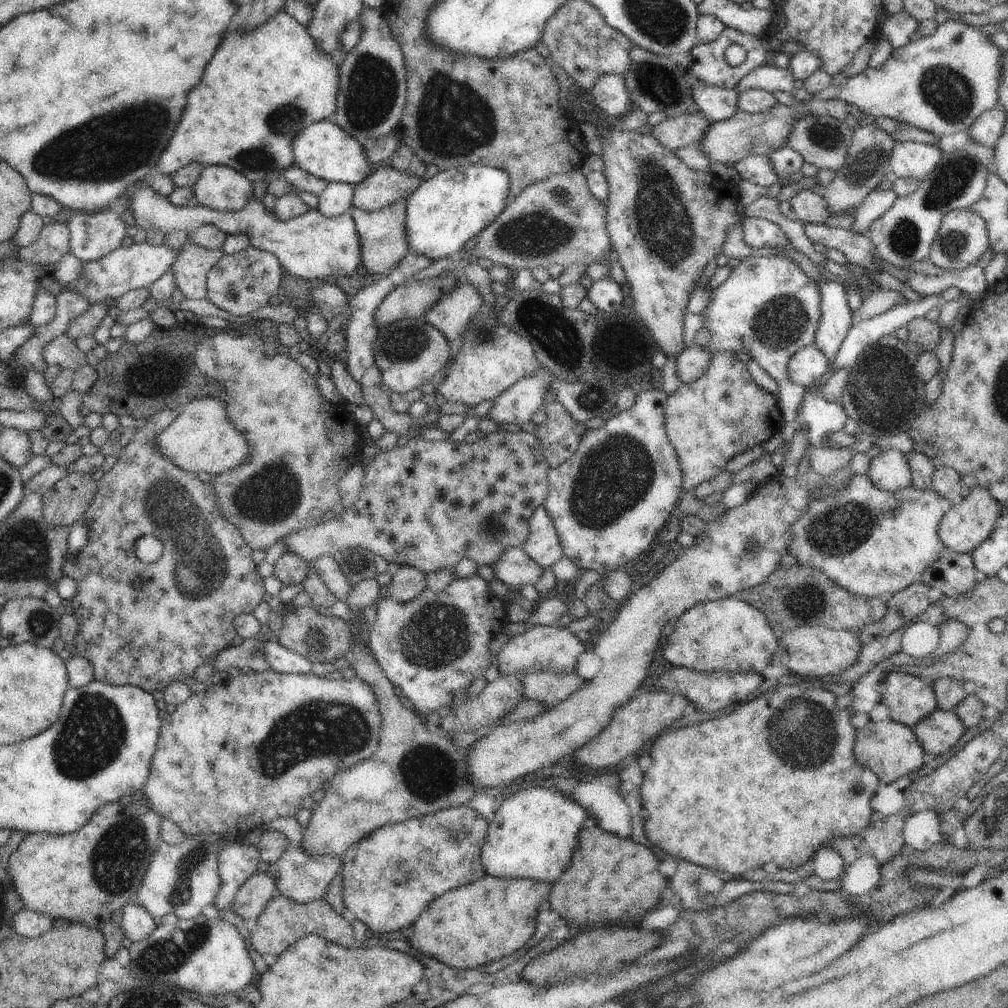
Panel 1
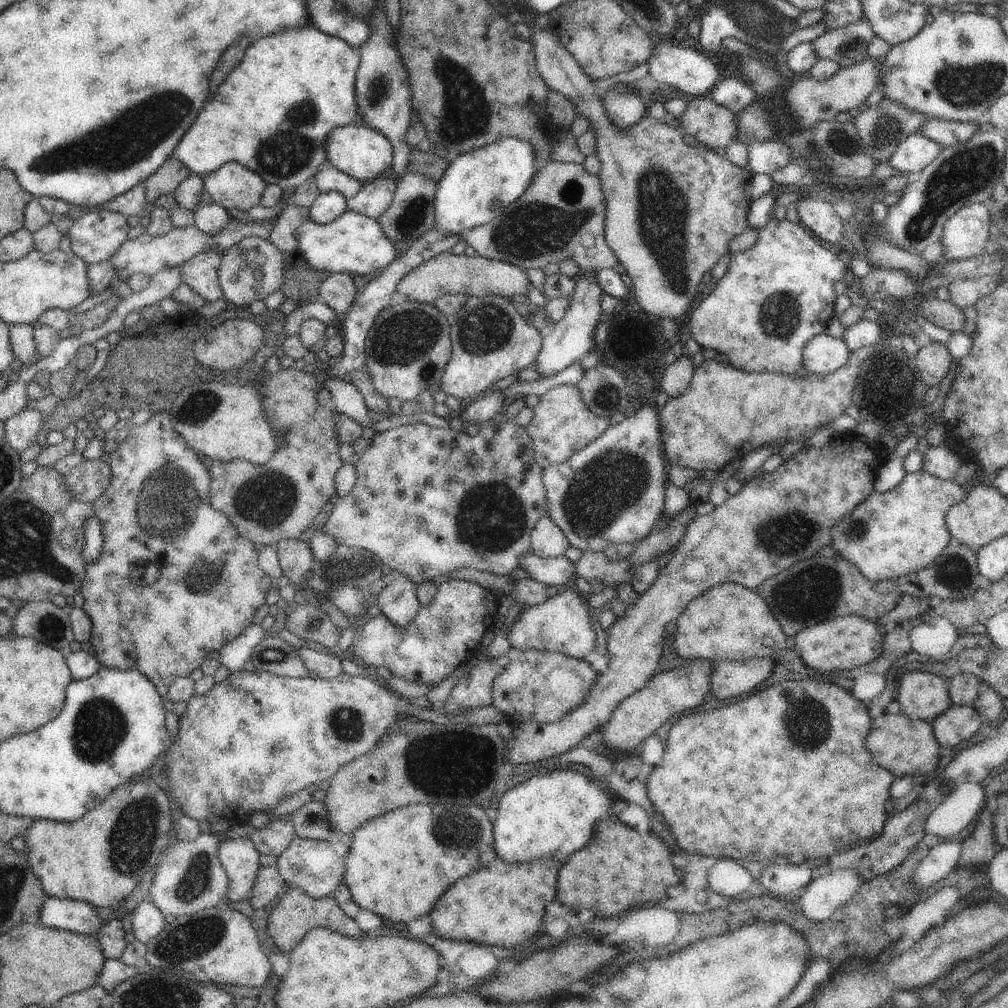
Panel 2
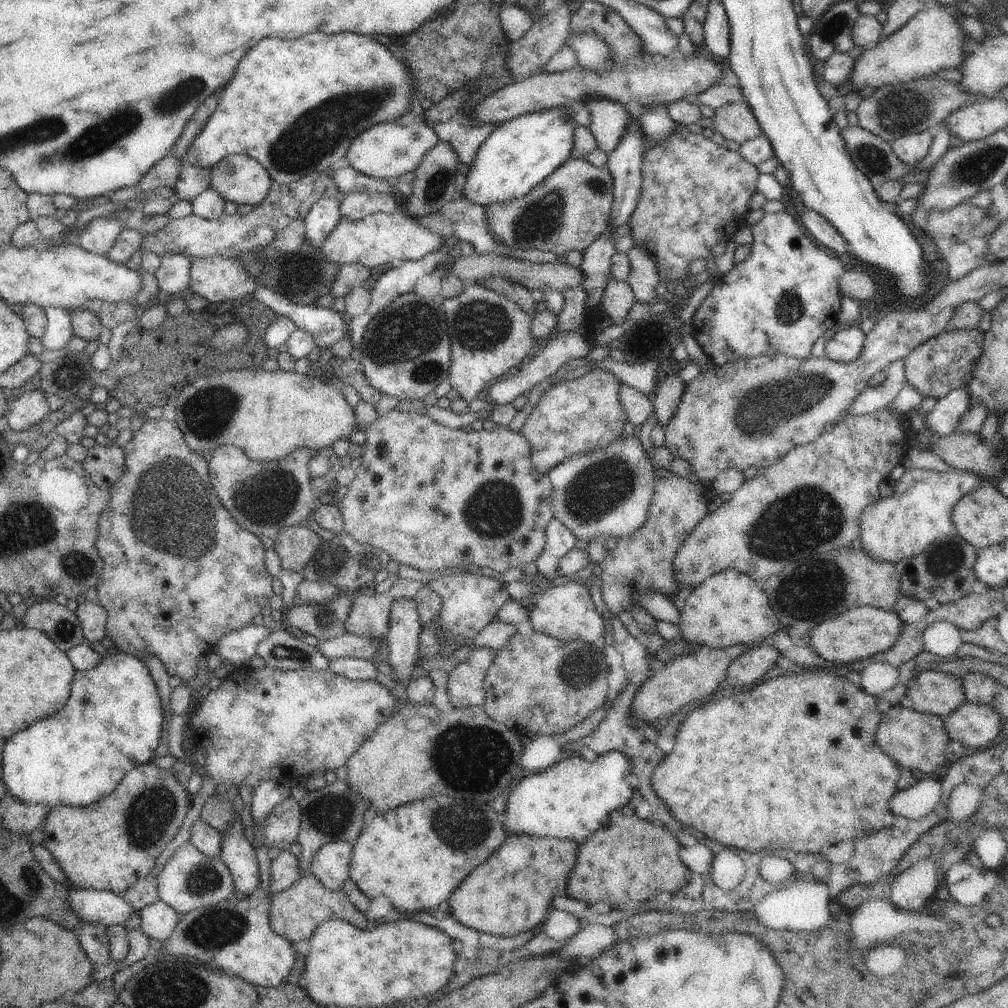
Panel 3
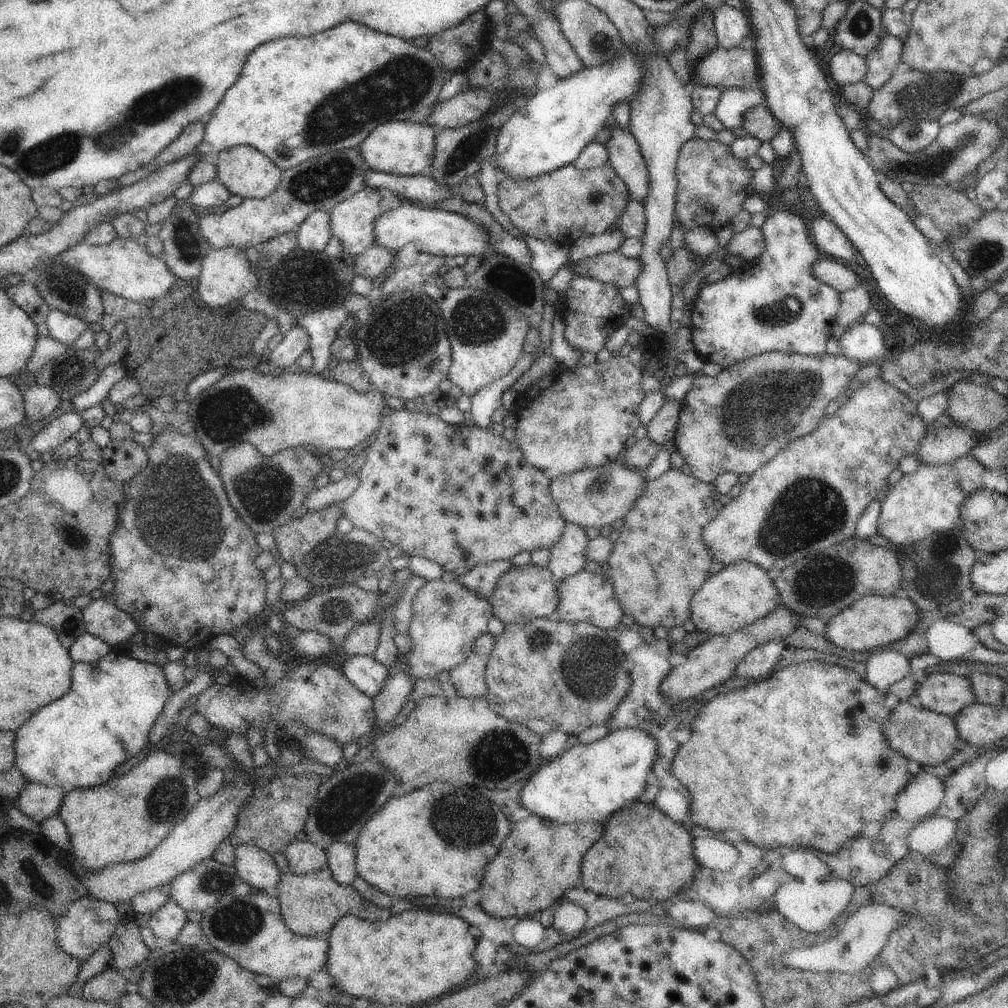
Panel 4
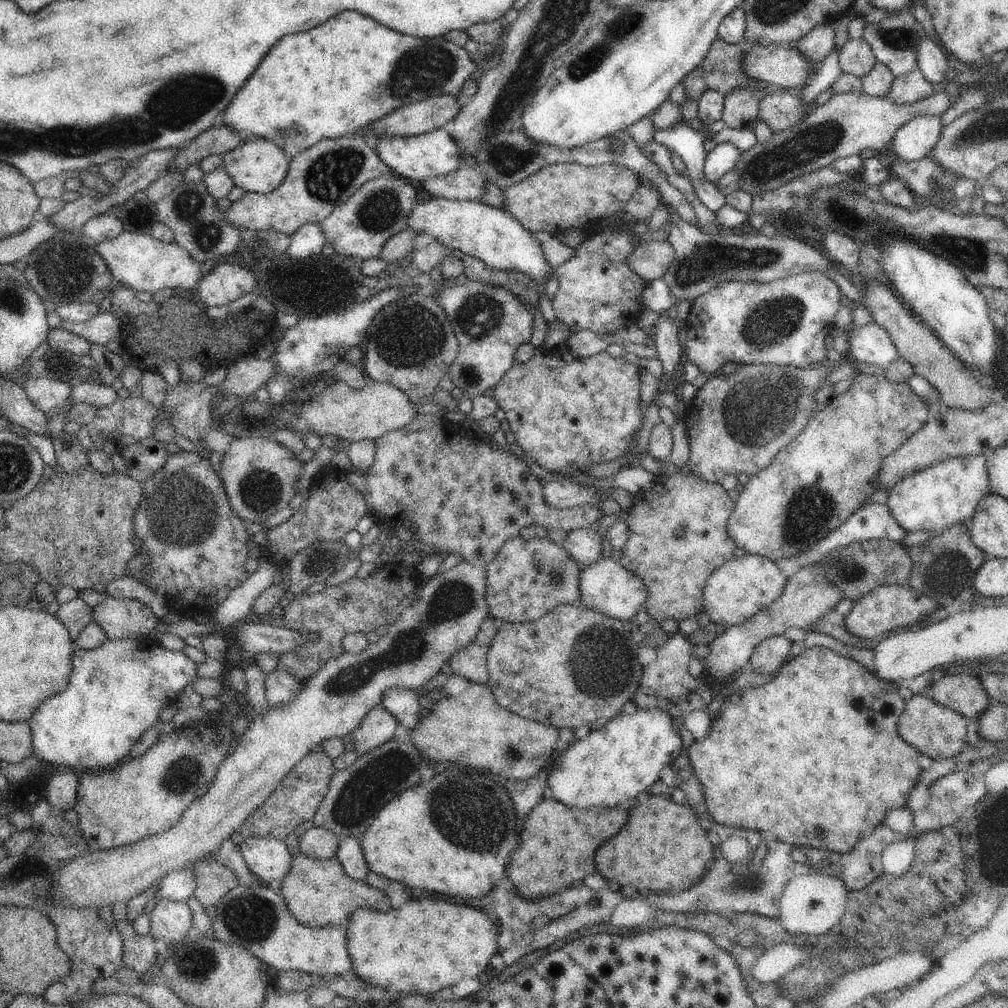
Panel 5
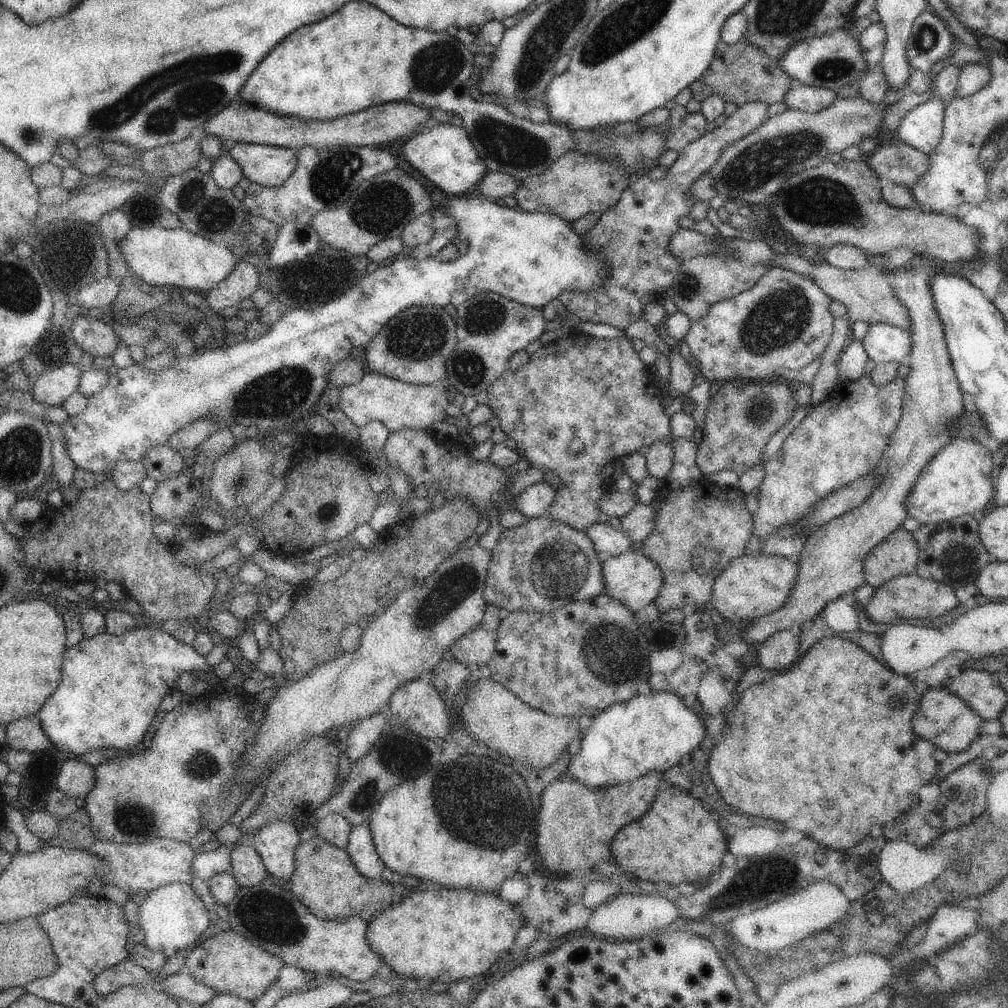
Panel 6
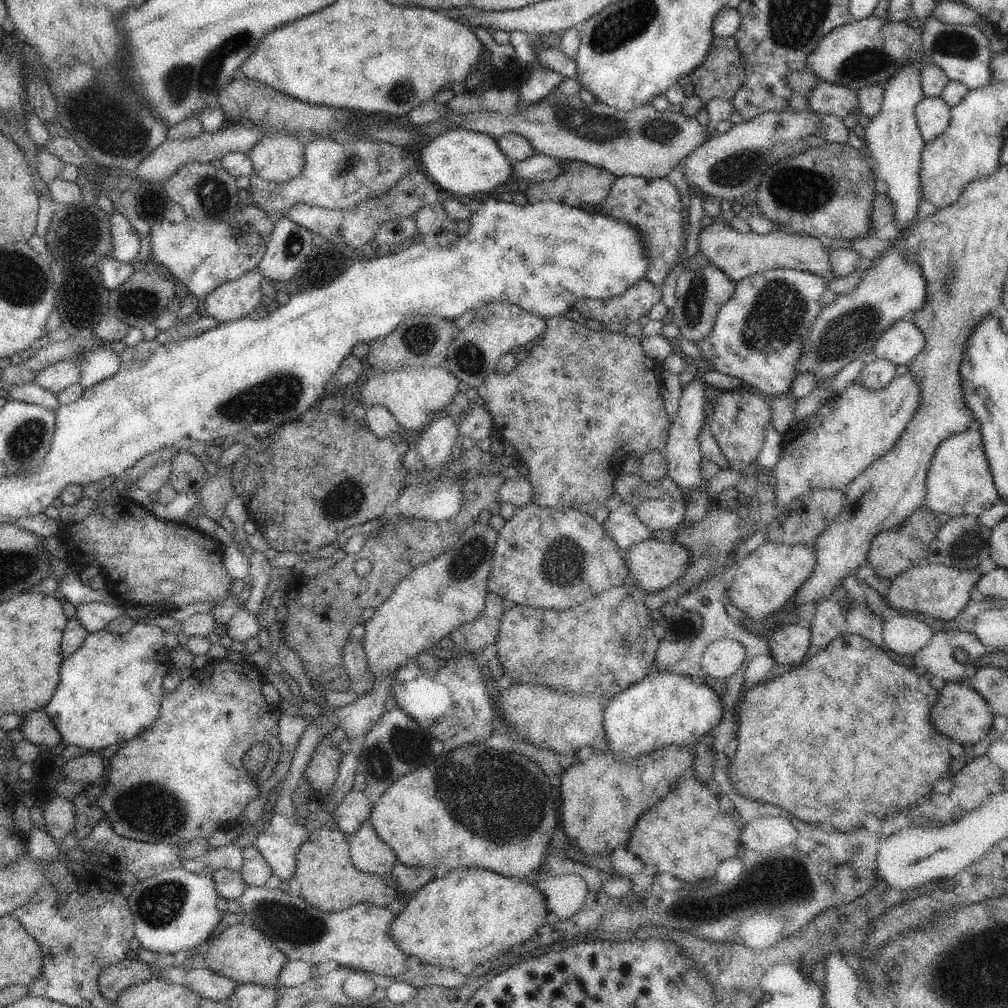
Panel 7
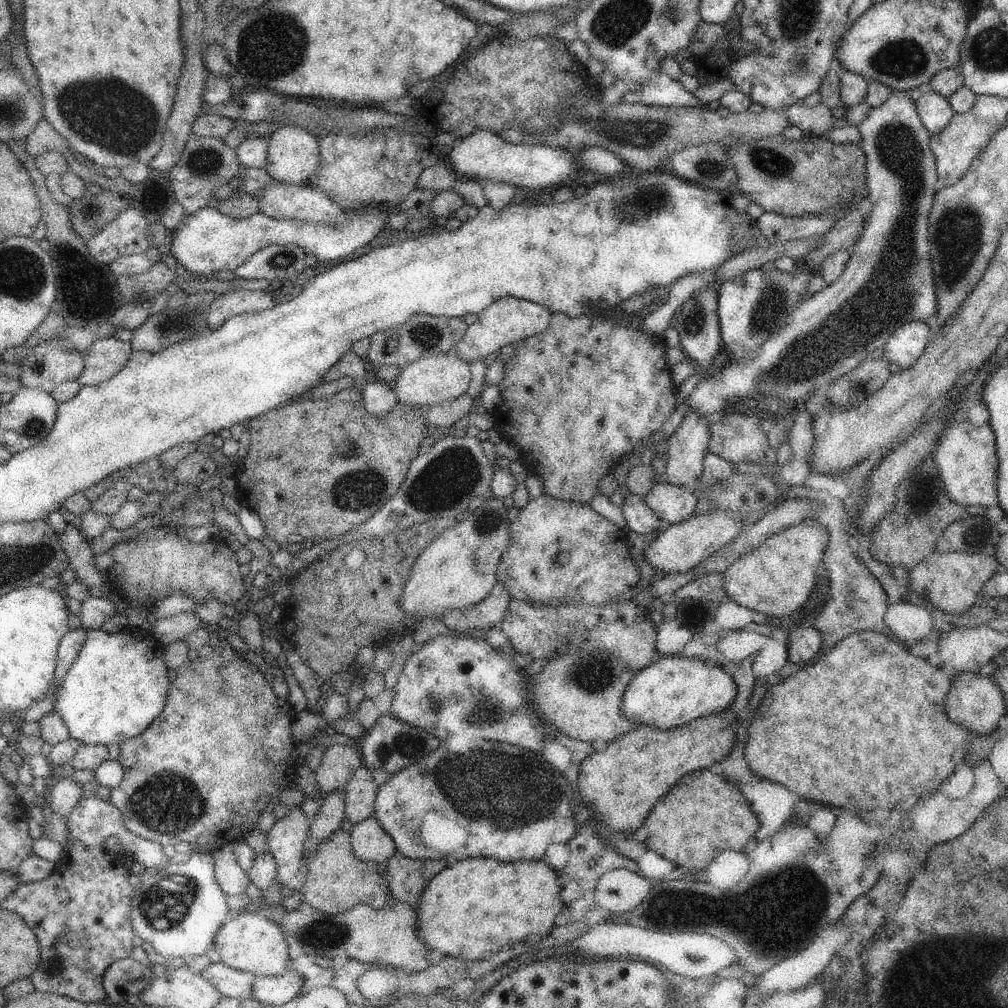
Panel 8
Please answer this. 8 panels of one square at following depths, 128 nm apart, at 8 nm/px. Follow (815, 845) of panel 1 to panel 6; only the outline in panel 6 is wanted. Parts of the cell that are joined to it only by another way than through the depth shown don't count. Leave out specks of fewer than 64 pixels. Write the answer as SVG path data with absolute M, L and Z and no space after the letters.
M840 636L822 638L820 642L812 644L807 649L803 649L799 660L783 672L779 672L766 682L755 684L746 689L735 708L730 708L727 713L729 726L728 734L723 736L722 744L718 744L714 750L710 750L708 758L708 774L712 776L714 788L722 794L722 800L737 813L753 816L754 818L765 818L766 820L776 820L786 824L786 828L792 828L796 832L802 832L806 837L812 838L814 842L826 848L834 850L848 850L856 846L866 835L872 834L875 826L880 828L891 825L894 816L900 816L906 812L908 806L917 802L917 792L933 781L938 772L938 762L932 758L936 752L936 746L930 742L922 740L920 736L914 734L912 730L912 718L914 712L920 706L920 696L914 688L915 684L907 676L900 676L886 668L884 663L880 664L876 658L872 658L871 653L858 647L852 640L844 639Z

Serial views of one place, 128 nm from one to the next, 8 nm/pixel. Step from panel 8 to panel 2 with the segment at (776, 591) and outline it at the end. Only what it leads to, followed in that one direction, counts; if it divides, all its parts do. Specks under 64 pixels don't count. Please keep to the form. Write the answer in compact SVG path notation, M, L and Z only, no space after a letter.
M724 582L698 596L677 620L673 647L678 656L690 660L736 661L771 657L786 648L788 636L770 610L756 594L738 584Z

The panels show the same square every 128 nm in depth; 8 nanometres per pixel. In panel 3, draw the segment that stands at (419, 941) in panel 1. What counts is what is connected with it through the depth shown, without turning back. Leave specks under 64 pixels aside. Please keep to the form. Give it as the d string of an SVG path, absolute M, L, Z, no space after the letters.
M528 834L507 836L502 846L480 864L464 882L462 890L448 900L456 920L482 933L518 937L542 925L554 896L566 896L568 874L578 856L578 842L562 838L538 838Z

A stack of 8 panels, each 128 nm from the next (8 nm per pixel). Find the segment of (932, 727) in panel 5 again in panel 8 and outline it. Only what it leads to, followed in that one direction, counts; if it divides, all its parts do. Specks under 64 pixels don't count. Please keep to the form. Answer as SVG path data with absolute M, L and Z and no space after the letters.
M968 672L954 680L946 698L945 712L950 721L963 725L969 732L972 732L972 737L994 733L999 728L1000 718L1007 713L1005 693L990 676Z

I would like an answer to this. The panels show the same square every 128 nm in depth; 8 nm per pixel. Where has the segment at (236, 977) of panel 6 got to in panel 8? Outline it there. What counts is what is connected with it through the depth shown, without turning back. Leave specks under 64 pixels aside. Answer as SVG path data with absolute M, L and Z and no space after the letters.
M248 907L236 918L231 918L218 930L213 949L220 954L220 960L227 966L254 973L255 976L286 974L289 956L289 945L283 936L276 919L264 916L262 912Z

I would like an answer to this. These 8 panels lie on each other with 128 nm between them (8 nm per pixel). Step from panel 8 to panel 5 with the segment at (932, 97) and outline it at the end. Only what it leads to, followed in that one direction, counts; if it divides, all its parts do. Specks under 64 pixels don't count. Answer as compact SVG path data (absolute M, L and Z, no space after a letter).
M914 116L898 128L889 147L900 160L920 160L934 150L943 127L939 116Z

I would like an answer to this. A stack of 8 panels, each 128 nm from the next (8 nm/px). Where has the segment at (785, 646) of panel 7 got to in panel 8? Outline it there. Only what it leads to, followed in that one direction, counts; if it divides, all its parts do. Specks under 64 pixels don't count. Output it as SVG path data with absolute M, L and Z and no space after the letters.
M794 628L788 636L788 659L793 663L812 662L818 657L823 635L815 628Z

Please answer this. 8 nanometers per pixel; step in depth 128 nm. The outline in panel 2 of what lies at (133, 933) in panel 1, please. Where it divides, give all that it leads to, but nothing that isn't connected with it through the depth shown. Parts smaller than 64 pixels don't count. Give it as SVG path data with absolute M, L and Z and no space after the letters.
M142 901L139 907L134 909L130 918L135 938L144 944L150 942L154 936L158 936L170 920L154 904L145 901Z

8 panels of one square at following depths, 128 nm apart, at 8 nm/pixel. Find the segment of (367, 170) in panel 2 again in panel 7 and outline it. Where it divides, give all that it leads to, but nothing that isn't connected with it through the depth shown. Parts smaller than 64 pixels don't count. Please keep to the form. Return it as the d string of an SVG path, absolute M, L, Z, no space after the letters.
M457 127L448 130L445 134L431 136L430 140L420 142L420 162L441 190L459 196L472 196L492 192L498 186L508 184L512 178L514 168L510 158L498 148L498 142L486 133L475 132Z

